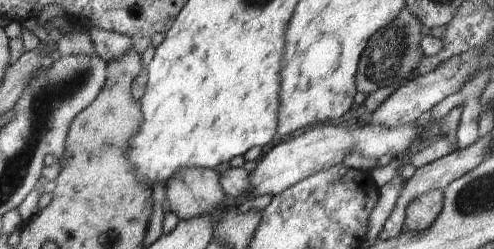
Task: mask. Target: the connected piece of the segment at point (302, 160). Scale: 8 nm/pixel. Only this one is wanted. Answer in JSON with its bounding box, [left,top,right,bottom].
[249,121,419,198]

